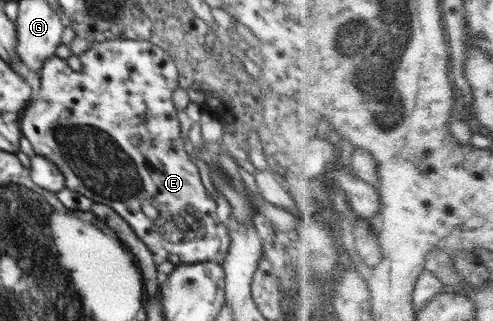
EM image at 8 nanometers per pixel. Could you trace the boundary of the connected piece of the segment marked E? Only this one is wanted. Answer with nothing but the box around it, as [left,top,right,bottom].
[20,37,231,266]

